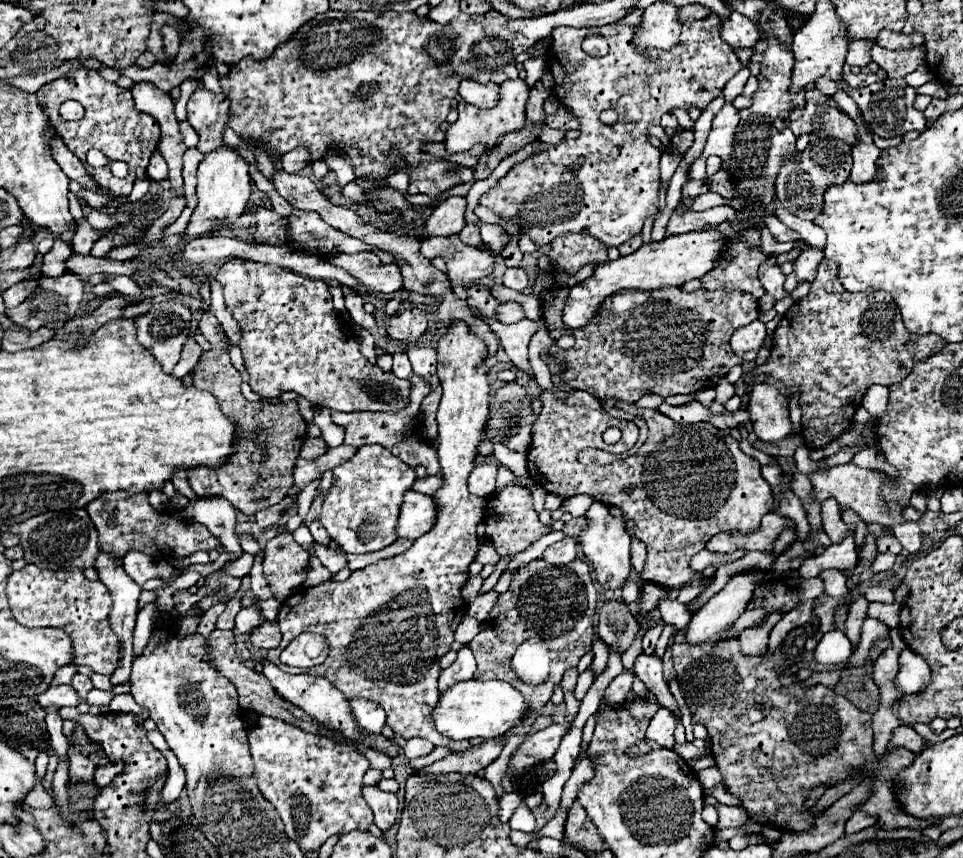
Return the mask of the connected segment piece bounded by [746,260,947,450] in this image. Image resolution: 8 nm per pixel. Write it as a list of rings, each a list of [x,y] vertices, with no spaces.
[[[823,260],[811,292],[783,314],[773,334],[771,360],[749,372],[746,378],[752,382],[760,373],[771,374],[779,386],[801,386],[801,436],[807,448],[817,450],[853,426],[853,414],[869,386],[897,384],[911,374],[915,362],[927,360],[945,344],[935,334],[919,336],[907,332],[891,294],[847,292],[839,284],[837,264]]]

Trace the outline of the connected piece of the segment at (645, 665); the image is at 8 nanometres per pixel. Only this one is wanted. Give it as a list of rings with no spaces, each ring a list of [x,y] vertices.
[[[641,654],[637,656],[635,660],[635,674],[645,682],[645,686],[655,694],[657,702],[667,708],[673,716],[681,718],[681,710],[667,686],[667,682],[663,680],[663,672],[661,672],[663,664],[661,664],[661,658],[657,656],[647,656],[647,654]]]

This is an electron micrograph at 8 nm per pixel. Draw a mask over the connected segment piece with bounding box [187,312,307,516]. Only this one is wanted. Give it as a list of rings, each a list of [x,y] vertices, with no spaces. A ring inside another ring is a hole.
[[[204,312],[199,322],[199,329],[206,340],[215,346],[213,346],[213,350],[202,353],[192,370],[193,384],[197,388],[205,388],[205,390],[213,392],[223,414],[233,418],[239,424],[239,436],[235,442],[235,456],[231,456],[227,464],[223,464],[217,470],[211,470],[211,468],[189,470],[189,474],[187,474],[189,484],[199,498],[223,496],[237,510],[253,516],[259,510],[279,504],[287,496],[287,492],[293,484],[295,460],[307,438],[305,420],[299,414],[295,400],[291,400],[287,404],[281,402],[281,404],[269,404],[269,406],[263,402],[247,402],[239,388],[241,374],[231,364],[227,336],[217,318],[211,313]],[[218,343],[219,346],[217,346]],[[261,428],[267,430],[267,440],[265,440],[265,444],[257,446],[253,440]],[[267,442],[269,442],[269,450],[267,450]]]

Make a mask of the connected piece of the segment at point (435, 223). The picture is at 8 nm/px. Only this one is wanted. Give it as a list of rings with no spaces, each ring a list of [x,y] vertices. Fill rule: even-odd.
[[[451,196],[445,202],[441,202],[435,212],[425,222],[423,236],[449,236],[459,234],[465,226],[465,200],[461,196]]]

